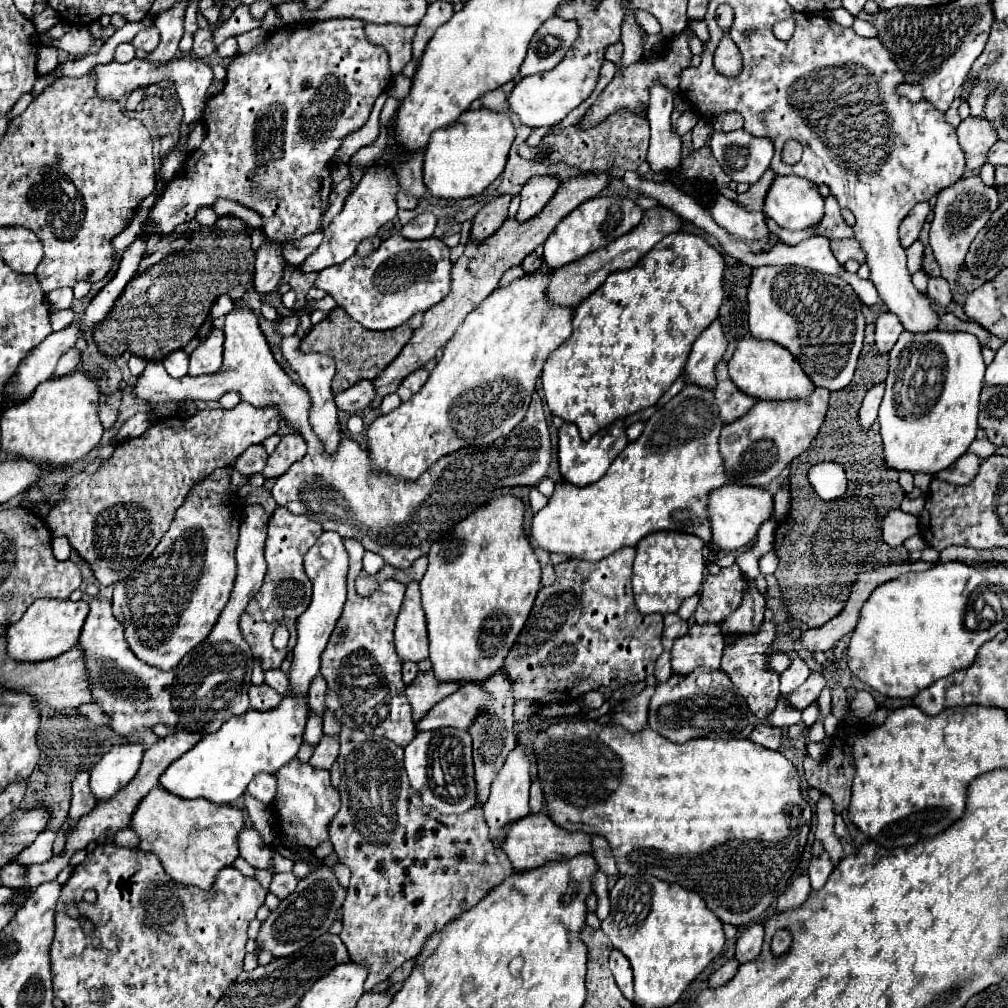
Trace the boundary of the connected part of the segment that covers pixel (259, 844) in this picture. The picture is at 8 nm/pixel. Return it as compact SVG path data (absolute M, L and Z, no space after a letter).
M251 826L243 828L243 834L239 834L239 852L241 856L253 866L253 868L263 868L273 872L273 850L269 844L263 842L259 832Z

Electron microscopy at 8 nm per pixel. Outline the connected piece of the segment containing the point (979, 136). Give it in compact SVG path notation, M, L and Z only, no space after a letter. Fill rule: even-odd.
M969 116L957 126L959 144L967 156L967 168L979 170L987 162L987 152L999 140L995 128L981 118Z

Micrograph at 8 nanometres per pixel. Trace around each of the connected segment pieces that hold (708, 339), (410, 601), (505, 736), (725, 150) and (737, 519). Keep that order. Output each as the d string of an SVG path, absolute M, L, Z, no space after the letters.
M715 320L693 344L689 360L685 364L685 384L695 384L701 388L715 388L715 366L721 362L727 348L727 340L723 336L721 322Z
M409 582L405 600L395 624L395 648L403 660L419 662L429 656L427 622L421 606L419 582Z
M493 674L481 682L483 690L493 698L493 706L487 708L481 716L473 720L469 726L469 734L473 738L473 760L475 760L475 780L477 780L477 798L479 804L489 796L491 784L497 778L497 772L501 770L507 754L515 748L515 720L513 720L513 696L511 696L511 682L503 674Z
M745 130L713 132L709 148L733 182L747 184L755 184L763 176L775 152L767 138L755 138Z
M727 484L719 490L713 490L709 498L709 516L713 528L711 548L717 552L729 552L747 546L751 540L757 538L761 524L771 518L771 512L773 512L773 496L765 488Z

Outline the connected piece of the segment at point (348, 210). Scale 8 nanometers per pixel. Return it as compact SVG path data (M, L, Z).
M367 168L363 180L347 198L343 210L323 228L323 242L319 244L319 248L313 254L309 254L297 268L301 272L321 272L323 268L341 264L351 254L355 254L355 248L361 240L365 240L371 234L377 234L377 230L385 222L391 222L397 216L395 190L397 190L397 178L389 168Z

